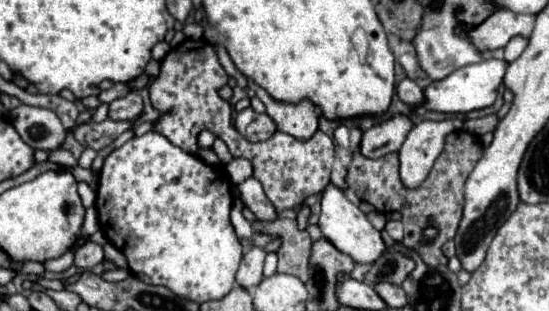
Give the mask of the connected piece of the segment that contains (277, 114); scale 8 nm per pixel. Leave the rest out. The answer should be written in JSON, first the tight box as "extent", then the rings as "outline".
{"extent":[255,87,319,141],"outline":[[[255,87],[257,97],[265,103],[267,115],[277,123],[277,129],[293,135],[299,141],[309,141],[319,127],[319,113],[315,111],[311,101],[301,103],[279,103],[269,97],[269,93],[261,87]]]}

